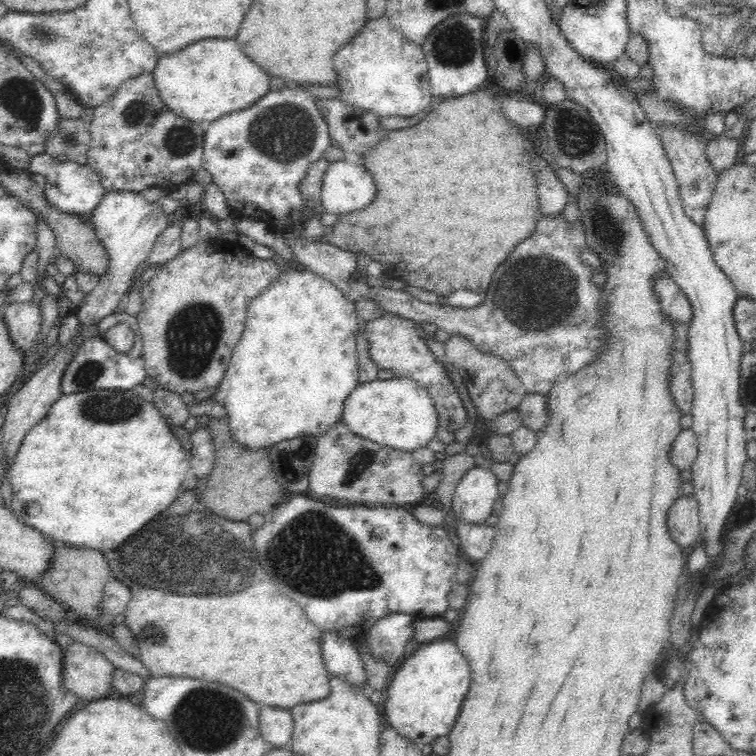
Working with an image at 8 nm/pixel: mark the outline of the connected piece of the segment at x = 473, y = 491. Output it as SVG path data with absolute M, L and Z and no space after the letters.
M484 465L468 470L457 484L450 504L455 518L466 523L482 523L499 506L499 481Z

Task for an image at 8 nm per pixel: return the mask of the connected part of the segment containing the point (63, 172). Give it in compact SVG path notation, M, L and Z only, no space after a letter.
M48 153L31 155L26 170L31 174L45 174L47 176L47 181L44 184L44 194L47 202L65 213L89 217L92 210L100 204L100 200L107 191L102 186L100 175L87 164L72 160L65 163L55 163L54 157Z

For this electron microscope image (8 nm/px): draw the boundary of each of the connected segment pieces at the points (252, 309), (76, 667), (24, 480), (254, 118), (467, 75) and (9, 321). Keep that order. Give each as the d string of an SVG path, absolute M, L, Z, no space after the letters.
M282 267L280 272L275 276L275 279L261 293L258 293L248 305L246 313L246 324L240 342L236 344L236 350L233 350L231 361L228 363L228 368L222 378L222 382L215 388L210 395L212 402L226 407L228 426L232 437L236 439L244 448L256 450L259 448L266 449L271 444L294 438L303 434L310 434L318 437L323 432L326 432L332 425L340 421L340 415L344 401L348 398L348 394L358 386L360 382L360 361L358 358L358 350L356 349L356 340L358 330L358 318L355 302L348 297L322 275L316 274L312 270L296 270L288 267Z
M75 642L63 649L62 688L87 702L109 694L114 668L98 650Z
M96 389L76 392L76 394L61 394L60 398L50 406L48 414L37 422L24 437L20 448L11 458L8 477L12 483L12 511L20 522L42 532L46 538L54 542L62 542L70 547L82 547L92 550L114 551L114 548L124 544L128 536L132 536L138 528L148 524L158 512L168 508L180 492L180 486L188 478L190 463L186 451L182 449L178 436L172 431L172 425L166 421L162 413L150 399L145 399L130 390Z
M292 85L284 90L270 90L256 104L221 116L205 127L202 169L207 170L212 182L222 189L235 216L264 220L272 231L280 234L290 225L302 225L298 219L302 211L317 209L315 216L321 216L321 202L302 203L295 187L302 180L308 163L318 160L332 144L328 125L320 116L316 98L311 94Z
M468 13L451 14L443 18L423 40L421 49L428 64L431 94L434 99L460 97L476 91L488 76L488 68L482 48L484 19Z
M31 302L9 304L2 312L10 341L25 353L37 341L42 320L40 306Z

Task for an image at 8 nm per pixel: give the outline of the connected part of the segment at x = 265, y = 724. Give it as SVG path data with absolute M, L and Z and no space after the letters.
M260 703L258 730L269 747L288 746L294 729L291 709Z

